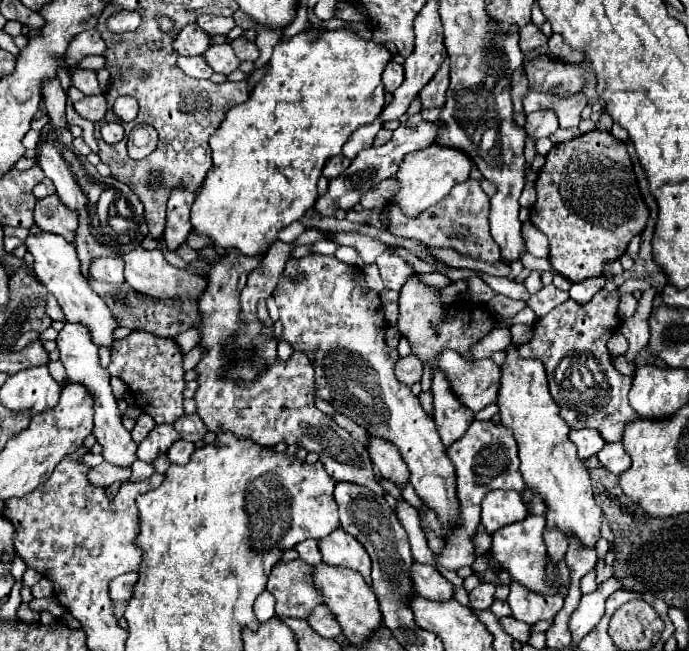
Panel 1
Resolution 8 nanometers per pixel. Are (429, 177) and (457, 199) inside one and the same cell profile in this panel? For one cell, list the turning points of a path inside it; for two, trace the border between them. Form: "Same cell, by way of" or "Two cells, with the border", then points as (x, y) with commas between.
Two cells, with the border (415, 216), (440, 202), (456, 184), (461, 184), (470, 178)

